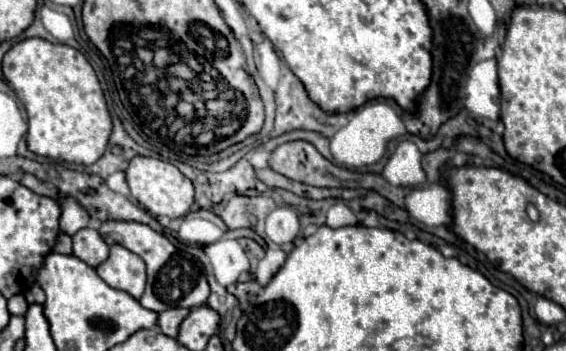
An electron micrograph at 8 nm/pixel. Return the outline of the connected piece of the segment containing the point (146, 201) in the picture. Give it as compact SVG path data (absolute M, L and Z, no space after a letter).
M134 157L126 169L126 181L130 187L132 197L152 215L166 215L170 219L184 217L192 203L194 203L194 185L192 181L180 173L178 167L174 167L168 161L154 159L154 157Z

